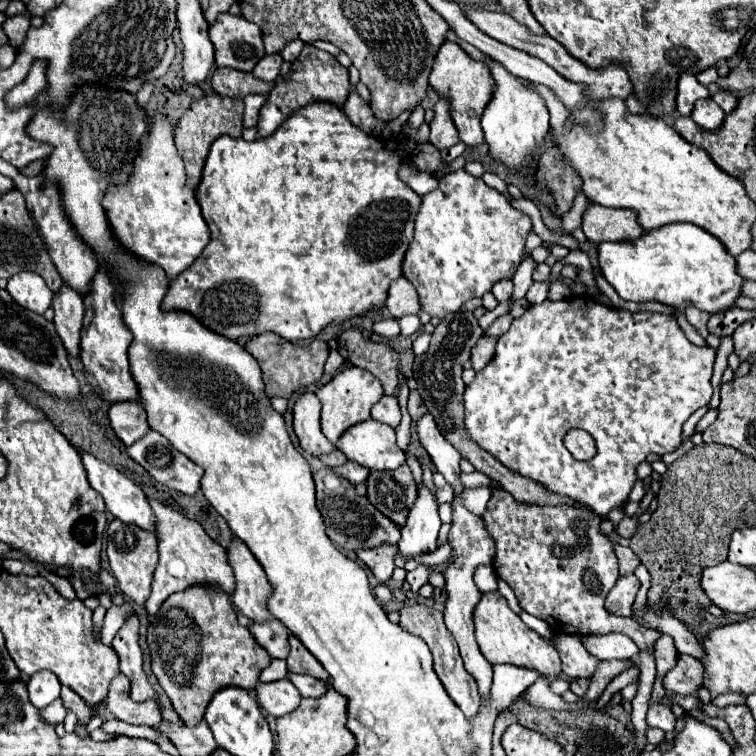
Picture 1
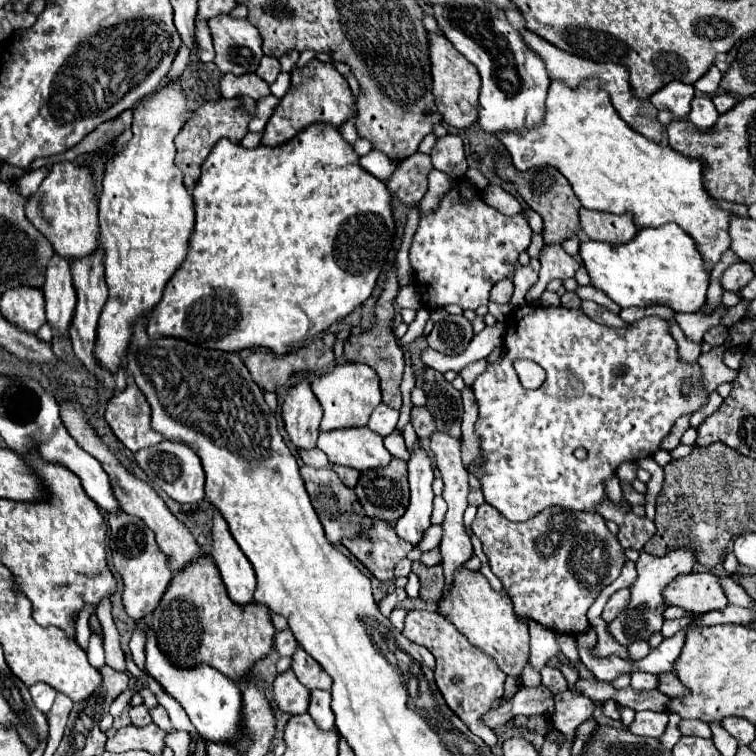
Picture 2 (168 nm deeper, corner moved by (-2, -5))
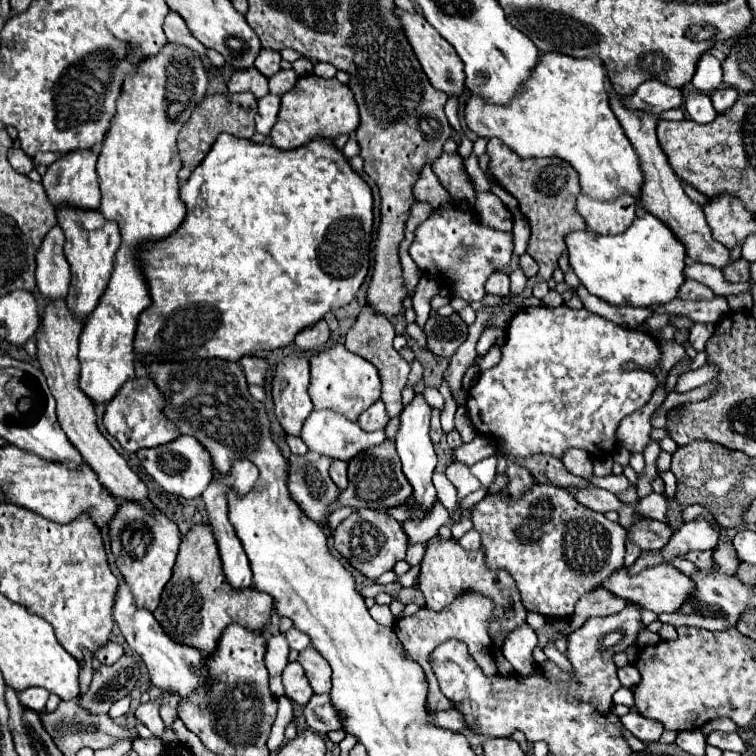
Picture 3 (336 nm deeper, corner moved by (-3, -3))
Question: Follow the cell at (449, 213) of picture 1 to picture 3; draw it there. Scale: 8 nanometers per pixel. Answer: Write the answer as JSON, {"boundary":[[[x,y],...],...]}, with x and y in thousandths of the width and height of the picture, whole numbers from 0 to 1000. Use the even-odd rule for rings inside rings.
{"boundary":[[[595,271],[590,276],[574,276],[566,290],[550,300],[548,319],[540,327],[540,335],[556,358],[582,364],[587,369],[601,369],[593,372],[595,390],[624,401],[643,393],[640,374],[646,364],[667,356],[675,348],[677,308],[640,300],[630,287],[622,290],[622,282],[611,282],[606,274]]]}

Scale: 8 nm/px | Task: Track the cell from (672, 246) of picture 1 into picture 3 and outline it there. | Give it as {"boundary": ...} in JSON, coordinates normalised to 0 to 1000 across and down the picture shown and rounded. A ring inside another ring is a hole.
{"boundary":[[[865,284],[841,287],[839,295],[820,311],[788,311],[778,303],[757,306],[746,313],[751,348],[767,374],[788,393],[810,403],[857,406],[894,396],[905,374],[905,324],[889,306]]]}

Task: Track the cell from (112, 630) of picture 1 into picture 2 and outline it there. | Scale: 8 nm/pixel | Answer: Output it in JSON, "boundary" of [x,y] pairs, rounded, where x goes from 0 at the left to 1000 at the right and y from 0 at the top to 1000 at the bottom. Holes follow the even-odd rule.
{"boundary":[[[184,933],[184,935],[173,935],[171,938],[171,948],[173,948],[173,956],[179,962],[192,962],[200,956],[200,946],[197,946],[197,938],[192,933]]]}

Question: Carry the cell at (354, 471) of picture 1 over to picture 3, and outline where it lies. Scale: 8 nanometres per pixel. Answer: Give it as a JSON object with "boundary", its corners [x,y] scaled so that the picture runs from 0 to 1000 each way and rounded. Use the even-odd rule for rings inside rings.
{"boundary":[[[442,610],[439,612],[439,618],[437,618],[437,634],[442,636],[442,642],[447,644],[447,647],[455,647],[458,644],[458,639],[460,639],[460,634],[458,634],[458,620],[460,620],[460,612],[458,610]]]}

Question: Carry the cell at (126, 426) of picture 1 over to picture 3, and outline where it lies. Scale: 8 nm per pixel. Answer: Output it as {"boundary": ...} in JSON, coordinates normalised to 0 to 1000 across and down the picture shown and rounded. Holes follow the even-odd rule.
{"boundary":[[[177,499],[167,504],[153,525],[140,536],[138,546],[138,565],[140,570],[167,594],[167,597],[183,597],[190,591],[206,591],[225,586],[238,578],[235,565],[217,549],[217,522],[206,512],[206,507],[198,499]]]}

